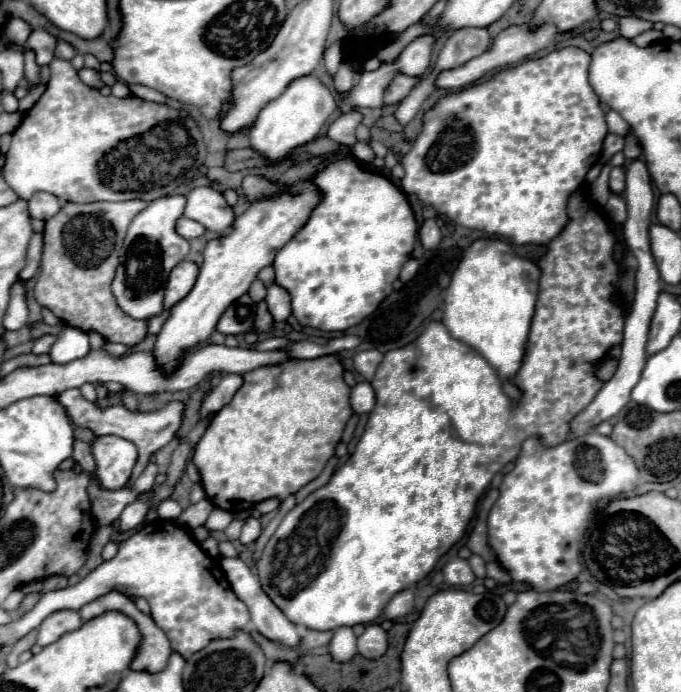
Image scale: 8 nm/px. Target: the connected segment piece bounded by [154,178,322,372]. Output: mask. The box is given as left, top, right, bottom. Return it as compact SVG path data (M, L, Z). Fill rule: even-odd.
M306 178L276 196L264 196L260 200L254 200L252 206L242 216L236 218L234 232L208 242L204 250L204 262L200 266L200 274L194 288L184 300L180 300L170 310L170 316L164 322L156 340L154 356L166 372L172 372L178 366L188 346L204 342L212 334L222 312L238 296L248 292L258 272L274 262L276 252L286 242L290 242L292 236L308 222L312 210L320 204L320 200L322 192L312 182L312 178Z

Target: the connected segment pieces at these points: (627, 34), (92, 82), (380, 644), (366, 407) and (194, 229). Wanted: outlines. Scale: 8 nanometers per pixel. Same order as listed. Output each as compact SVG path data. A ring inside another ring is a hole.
M624 16L620 18L620 36L624 38L636 38L638 34L650 30L654 24L650 24L648 20L638 20L634 16Z
M82 68L82 70L78 72L78 76L80 76L80 80L82 80L84 84L88 84L88 86L92 86L92 88L102 88L102 86L104 86L104 82L102 82L98 70Z
M368 624L364 634L358 638L358 652L364 658L380 658L388 650L388 632L380 624Z
M360 382L352 388L350 404L352 404L356 414L364 414L364 412L370 412L374 408L376 396L374 396L374 388L370 386L370 382Z
M180 218L178 222L176 222L176 232L180 234L180 236L184 236L184 238L198 238L198 236L202 236L204 232L206 232L206 228L202 226L202 224L198 224L196 220L190 220L190 218Z

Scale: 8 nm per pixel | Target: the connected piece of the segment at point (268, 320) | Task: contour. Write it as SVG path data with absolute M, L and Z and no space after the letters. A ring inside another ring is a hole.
M264 300L258 304L258 310L256 310L256 330L258 332L270 332L270 330L274 330L274 318L268 312Z

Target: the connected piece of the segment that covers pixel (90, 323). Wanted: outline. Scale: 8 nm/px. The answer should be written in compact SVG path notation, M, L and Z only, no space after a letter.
M128 200L122 204L64 204L62 210L48 220L48 236L44 228L42 276L34 288L38 304L52 310L64 324L84 332L98 332L108 342L120 342L128 348L142 342L148 334L148 320L128 316L112 292L126 228L142 208L146 208L144 200Z

